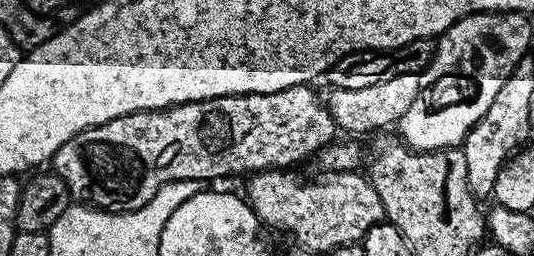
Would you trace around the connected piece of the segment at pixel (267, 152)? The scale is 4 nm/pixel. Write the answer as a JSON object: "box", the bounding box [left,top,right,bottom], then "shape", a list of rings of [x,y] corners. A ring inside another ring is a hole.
{"box":[50,84,338,212],"shape":[[[299,84],[298,86],[287,88],[274,94],[223,96],[222,98],[199,100],[198,102],[190,102],[189,104],[173,104],[170,108],[161,108],[159,112],[135,112],[134,114],[126,114],[122,118],[114,118],[97,128],[88,128],[85,132],[80,132],[74,138],[70,138],[70,142],[63,144],[54,153],[50,161],[50,168],[51,171],[62,178],[62,182],[66,182],[73,201],[79,202],[84,206],[91,205],[91,207],[99,208],[101,212],[133,212],[134,210],[138,210],[142,206],[146,206],[146,202],[150,202],[150,198],[154,198],[158,194],[158,190],[162,190],[162,186],[173,184],[174,182],[182,182],[183,180],[207,182],[207,180],[220,180],[223,176],[242,175],[241,177],[243,177],[245,174],[251,174],[261,170],[288,170],[293,167],[291,164],[300,164],[303,160],[310,159],[311,156],[313,159],[326,145],[333,143],[338,136],[338,129],[334,118],[328,112],[327,103],[321,97],[320,100],[316,97],[314,89],[315,87],[307,84]]]}

